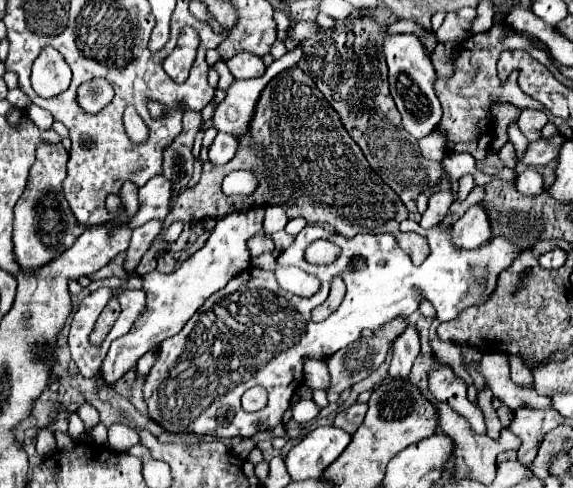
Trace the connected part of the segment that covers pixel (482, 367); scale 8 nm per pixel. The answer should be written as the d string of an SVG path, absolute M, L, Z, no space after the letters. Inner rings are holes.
M485 353L483 359L473 367L485 377L485 383L491 387L493 395L499 397L507 407L517 409L519 405L529 407L551 407L551 401L539 395L533 387L519 387L509 377L509 363L507 355L499 353Z

